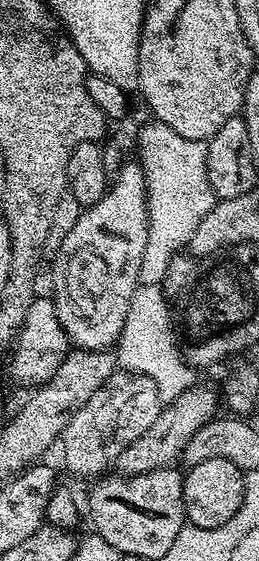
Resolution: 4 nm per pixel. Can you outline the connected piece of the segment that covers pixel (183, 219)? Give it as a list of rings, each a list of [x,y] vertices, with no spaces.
[[[155,119],[149,122],[138,141],[138,161],[144,169],[148,207],[147,243],[139,263],[138,283],[160,285],[170,259],[191,241],[204,213],[212,208],[214,198],[206,179],[207,144],[186,139],[186,135],[178,135],[178,131]]]

